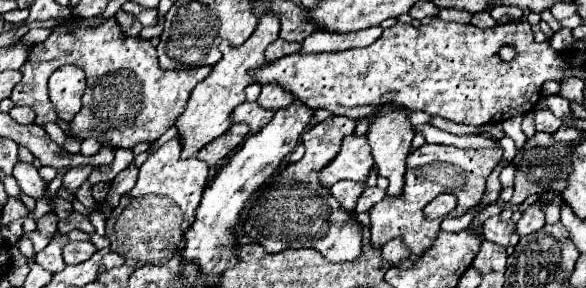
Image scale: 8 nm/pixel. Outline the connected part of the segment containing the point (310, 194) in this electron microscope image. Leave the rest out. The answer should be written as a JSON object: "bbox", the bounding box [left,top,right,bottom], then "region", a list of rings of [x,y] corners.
{"bbox":[244,116,362,262],"region":[[[344,116],[328,118],[310,132],[302,134],[306,152],[300,162],[288,164],[280,172],[280,178],[272,178],[266,190],[256,196],[246,220],[244,234],[254,238],[266,248],[268,254],[282,252],[286,248],[316,248],[328,262],[352,262],[362,254],[362,224],[356,220],[356,212],[340,208],[340,202],[330,196],[330,190],[320,186],[320,170],[328,166],[340,152],[344,136],[354,134],[356,122]]]}

